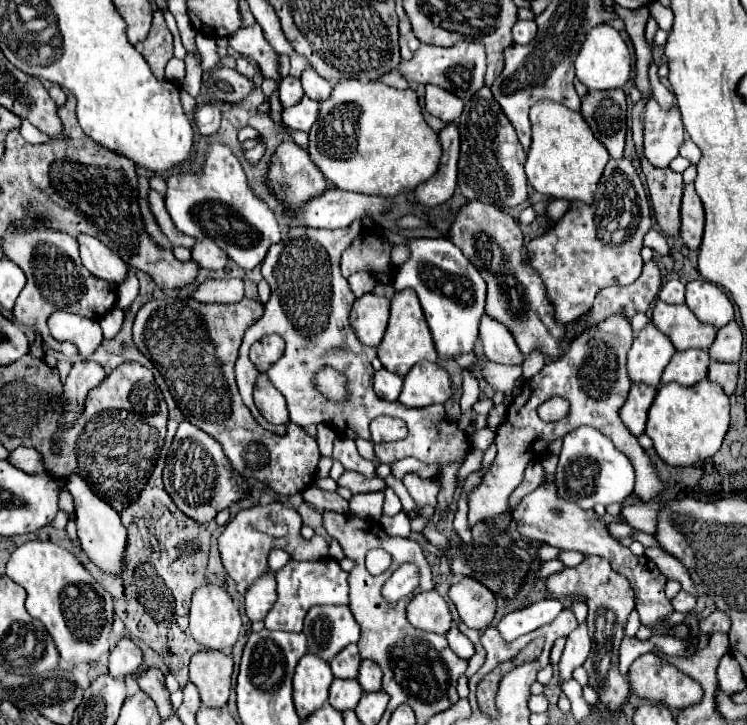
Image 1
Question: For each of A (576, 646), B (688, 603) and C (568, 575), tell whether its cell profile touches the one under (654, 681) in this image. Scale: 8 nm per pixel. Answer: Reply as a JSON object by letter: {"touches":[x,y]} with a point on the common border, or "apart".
{"A":"apart","B":"apart","C":{"touches":[629,684]}}

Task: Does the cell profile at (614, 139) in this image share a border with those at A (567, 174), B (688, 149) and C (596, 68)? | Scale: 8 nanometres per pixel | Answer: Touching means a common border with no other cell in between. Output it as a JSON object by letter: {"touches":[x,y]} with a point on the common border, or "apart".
{"A":{"touches":[594,135]},"B":"apart","C":{"touches":[607,90]}}

